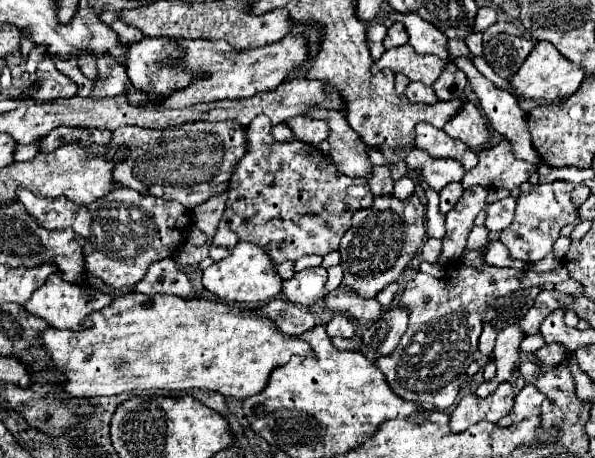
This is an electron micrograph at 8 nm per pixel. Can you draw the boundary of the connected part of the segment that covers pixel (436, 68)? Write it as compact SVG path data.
M410 43L402 47L388 49L378 61L372 65L372 73L380 73L382 69L390 69L394 73L404 73L410 81L422 81L424 85L432 85L446 61L436 55L420 55L414 51Z

